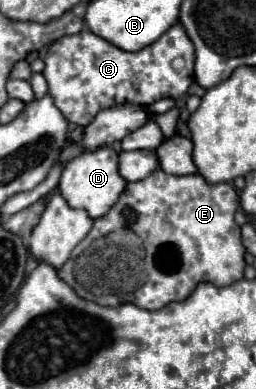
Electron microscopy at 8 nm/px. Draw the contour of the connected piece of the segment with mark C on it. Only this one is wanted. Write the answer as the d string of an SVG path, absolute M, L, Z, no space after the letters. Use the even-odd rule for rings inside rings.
M175 23L155 43L141 51L123 51L99 35L83 29L65 39L57 39L45 57L43 75L49 83L49 95L55 107L73 123L89 125L93 117L109 107L121 103L151 105L159 99L179 99L193 83L195 47L187 37L181 23ZM177 59L185 59L185 65L177 65Z

